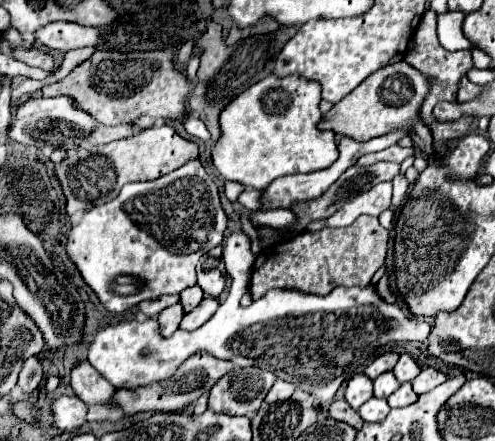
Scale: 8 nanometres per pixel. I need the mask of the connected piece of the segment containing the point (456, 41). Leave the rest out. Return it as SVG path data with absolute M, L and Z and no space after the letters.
M449 11L445 15L439 15L439 19L437 19L437 35L439 35L441 45L447 51L479 49L463 33L463 19L465 19L465 13L459 13L459 11L455 11L455 13Z

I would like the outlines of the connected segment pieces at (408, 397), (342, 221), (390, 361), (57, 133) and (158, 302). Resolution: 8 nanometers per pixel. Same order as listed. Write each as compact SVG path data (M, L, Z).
M403 383L403 385L399 387L399 391L395 391L387 401L389 401L391 407L407 407L407 405L415 403L417 397L419 397L419 395L413 393L411 383Z
M379 183L373 189L369 189L367 193L361 193L359 197L355 197L353 201L343 205L343 209L339 209L339 213L331 215L327 219L311 221L305 227L305 231L319 231L323 227L347 227L363 213L379 217L389 207L391 207L391 183Z
M391 351L391 353L383 353L383 355L379 355L371 365L365 367L365 375L371 377L371 379L375 379L375 377L379 377L381 373L391 371L391 369L395 367L397 359L399 359L399 355L393 353L393 351Z
M55 97L55 99L29 99L27 103L21 103L17 113L13 115L13 123L9 129L9 137L23 145L35 145L39 149L43 147L65 147L69 143L69 149L77 149L79 141L89 135L97 127L97 121L83 109L77 109L75 101L71 97Z
M167 295L167 297L159 297L159 299L139 303L139 311L149 315L149 317L157 317L163 309L167 309L169 305L175 305L175 303L179 303L179 295Z

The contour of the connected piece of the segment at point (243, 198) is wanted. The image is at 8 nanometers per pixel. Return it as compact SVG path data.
M245 189L238 197L237 201L250 211L257 211L260 207L261 193L264 190Z

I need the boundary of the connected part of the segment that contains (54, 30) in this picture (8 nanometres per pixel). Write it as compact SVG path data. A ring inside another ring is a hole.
M55 21L47 23L45 27L39 27L35 31L37 43L55 49L55 51L71 51L79 47L89 47L97 45L101 39L101 33L97 27L83 27L77 23L65 23L65 21Z

